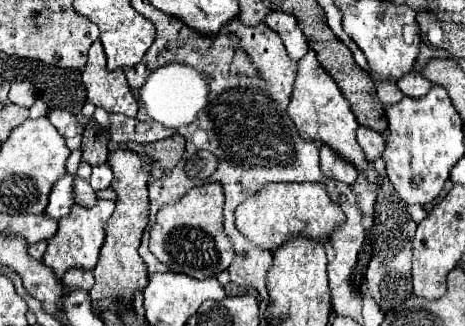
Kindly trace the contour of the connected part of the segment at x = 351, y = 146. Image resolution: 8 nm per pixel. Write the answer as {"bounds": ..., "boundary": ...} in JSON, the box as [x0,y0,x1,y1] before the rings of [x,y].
{"bounds":[288,51,382,187],"boundary":[[[308,51],[298,61],[298,77],[296,77],[296,83],[294,83],[292,101],[288,105],[288,115],[292,117],[292,121],[294,121],[294,125],[296,125],[302,139],[318,141],[322,145],[328,145],[336,155],[340,155],[344,161],[352,163],[358,171],[362,171],[368,181],[372,181],[378,187],[382,185],[380,173],[370,165],[370,161],[366,161],[366,157],[362,153],[362,147],[356,141],[358,121],[356,121],[356,117],[350,109],[350,103],[340,93],[334,79],[320,67],[318,59],[314,57],[314,51]]]}

